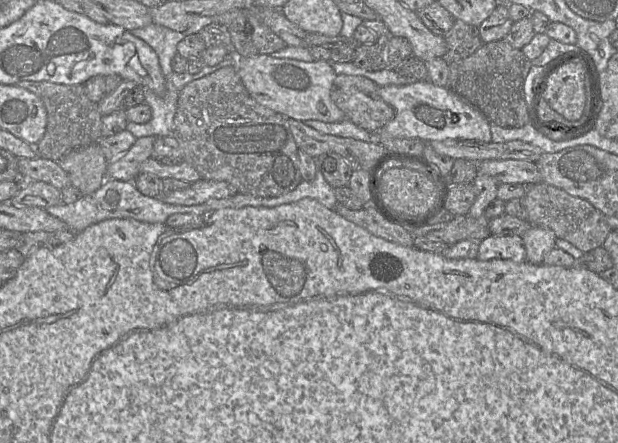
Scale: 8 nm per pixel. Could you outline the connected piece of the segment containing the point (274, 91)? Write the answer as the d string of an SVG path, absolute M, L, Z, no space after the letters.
M257 55L238 58L237 69L250 96L260 105L286 118L302 122L319 120L327 123L346 119L345 113L331 99L331 88L337 74L330 61L304 62Z

